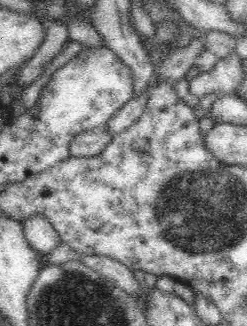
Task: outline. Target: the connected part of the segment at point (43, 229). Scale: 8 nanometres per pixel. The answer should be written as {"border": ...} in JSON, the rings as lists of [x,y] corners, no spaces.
{"border":[[[32,216],[22,222],[28,245],[45,260],[60,245],[58,232],[48,224],[46,216]]]}

